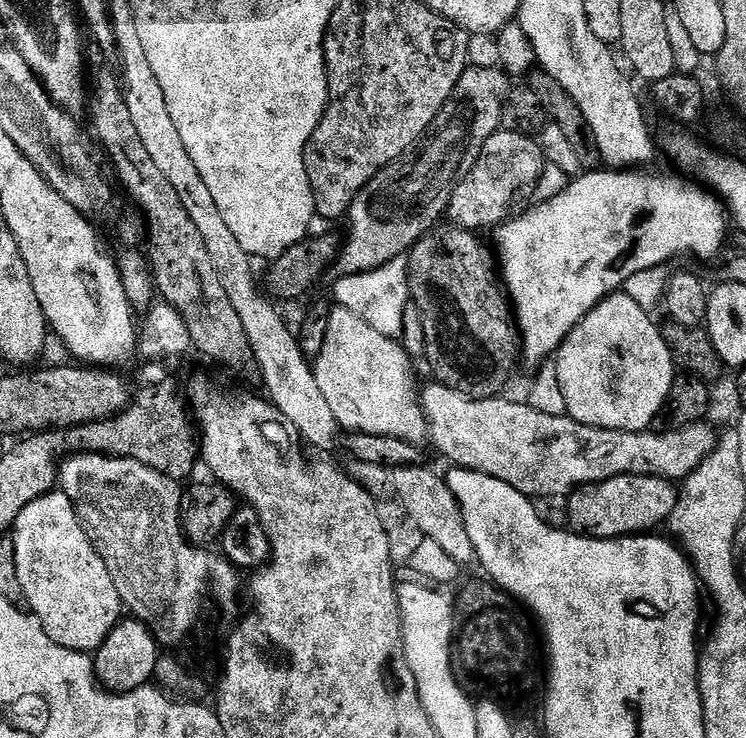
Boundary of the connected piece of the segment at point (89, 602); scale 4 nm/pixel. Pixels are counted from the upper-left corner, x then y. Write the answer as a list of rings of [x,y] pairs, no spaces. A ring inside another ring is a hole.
[[[53,490],[30,502],[18,514],[10,538],[16,551],[18,582],[31,615],[60,646],[95,653],[106,642],[110,630],[120,623],[122,605],[118,586],[114,586],[106,562],[92,545],[68,495],[63,490]]]

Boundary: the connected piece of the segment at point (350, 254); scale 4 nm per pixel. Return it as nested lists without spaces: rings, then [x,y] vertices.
[[[470,66],[464,71],[462,78],[458,78],[458,86],[454,86],[454,94],[450,94],[446,106],[442,106],[438,118],[434,118],[434,122],[428,128],[428,133],[418,141],[412,151],[382,169],[360,191],[358,198],[354,198],[346,217],[348,237],[343,237],[340,255],[336,257],[336,262],[330,269],[333,281],[341,280],[344,276],[366,274],[370,270],[378,270],[378,266],[386,266],[386,262],[411,252],[413,246],[427,232],[431,232],[441,223],[458,182],[462,182],[466,174],[474,170],[474,162],[478,162],[482,146],[486,146],[486,142],[495,132],[501,131],[500,119],[509,91],[510,77],[500,66]]]

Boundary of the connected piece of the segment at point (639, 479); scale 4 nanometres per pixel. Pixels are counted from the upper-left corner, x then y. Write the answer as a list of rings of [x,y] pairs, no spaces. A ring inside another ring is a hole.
[[[619,476],[603,480],[597,484],[581,484],[567,497],[568,520],[577,533],[594,536],[597,540],[618,540],[621,536],[648,534],[663,525],[670,518],[676,505],[678,488],[671,480],[663,480],[657,476]]]

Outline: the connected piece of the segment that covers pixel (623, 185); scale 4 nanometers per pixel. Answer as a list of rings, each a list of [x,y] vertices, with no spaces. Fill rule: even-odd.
[[[588,170],[575,177],[569,183],[558,198],[550,198],[550,202],[542,202],[529,207],[520,213],[519,216],[505,220],[499,228],[495,229],[496,248],[498,253],[498,268],[502,273],[502,283],[507,291],[509,301],[514,309],[514,323],[520,333],[520,343],[522,345],[523,363],[539,366],[549,359],[553,354],[559,352],[560,345],[573,332],[582,318],[590,314],[599,306],[607,296],[619,293],[624,284],[634,274],[642,270],[659,268],[667,265],[667,260],[672,260],[675,256],[680,256],[683,252],[689,252],[692,256],[697,256],[700,260],[712,260],[724,248],[724,239],[728,236],[728,224],[730,228],[730,216],[725,205],[711,191],[705,190],[699,183],[691,184],[683,175],[680,176],[659,176],[652,170]]]

